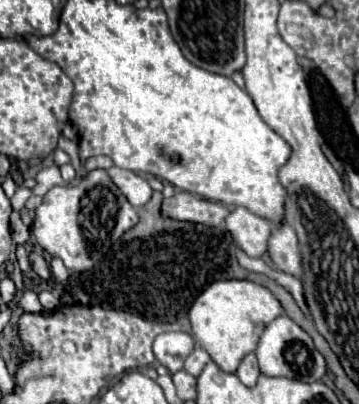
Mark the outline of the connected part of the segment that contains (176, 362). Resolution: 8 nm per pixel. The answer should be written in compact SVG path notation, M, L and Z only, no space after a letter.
M167 332L159 334L153 342L153 354L157 362L161 362L169 374L175 374L183 368L185 358L193 352L195 338L189 332Z

